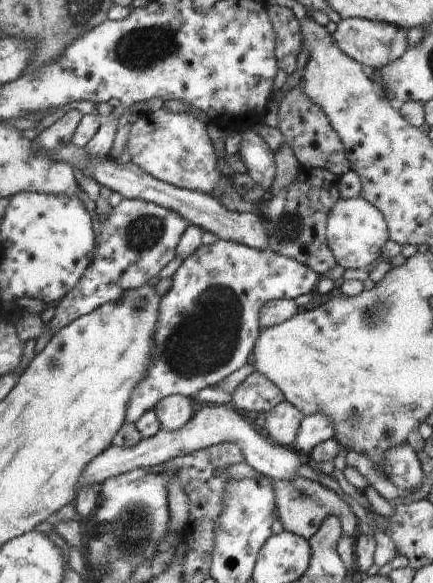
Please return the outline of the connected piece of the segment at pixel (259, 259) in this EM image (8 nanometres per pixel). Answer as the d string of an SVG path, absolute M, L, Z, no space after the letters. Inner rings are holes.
M219 238L213 244L202 245L193 254L187 256L177 272L171 278L171 288L161 297L163 306L159 306L159 318L153 332L153 350L149 376L141 380L131 392L129 408L124 423L136 424L144 413L171 395L195 398L200 390L214 387L230 374L251 361L253 348L260 332L259 310L273 299L294 300L303 294L315 291L321 276L311 268L294 259L276 254L273 250L256 250L239 242Z

